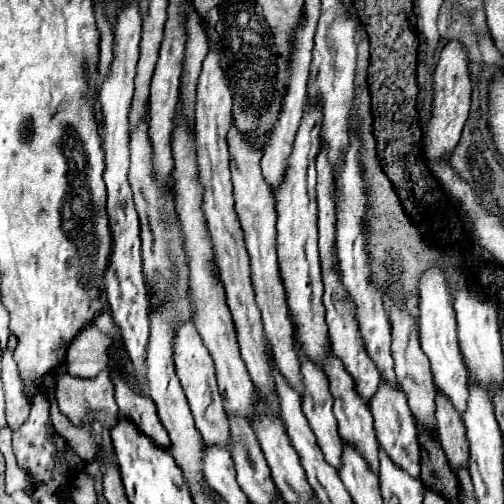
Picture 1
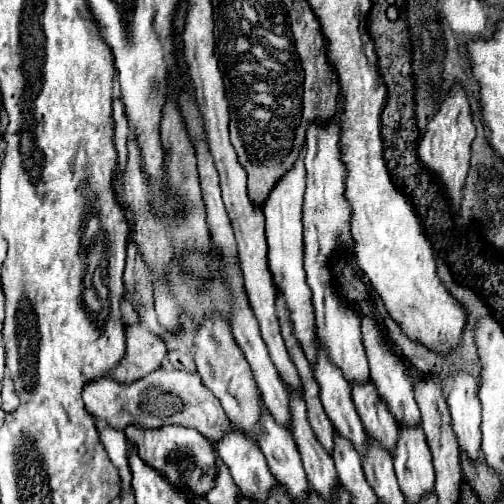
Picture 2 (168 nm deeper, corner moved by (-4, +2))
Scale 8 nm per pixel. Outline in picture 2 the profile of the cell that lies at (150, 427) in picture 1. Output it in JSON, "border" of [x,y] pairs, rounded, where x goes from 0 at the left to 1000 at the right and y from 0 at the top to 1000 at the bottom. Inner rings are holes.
{"border":[[[252,845],[248,849],[252,877],[272,885],[272,897],[284,917],[315,933],[323,944],[339,952],[339,960],[355,968],[375,968],[387,984],[407,984],[407,976],[423,964],[427,944],[427,905],[419,893],[419,877],[387,857],[387,849],[363,845],[323,845],[323,849],[276,849]]]}

